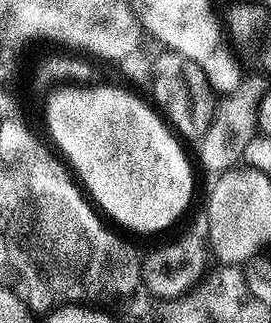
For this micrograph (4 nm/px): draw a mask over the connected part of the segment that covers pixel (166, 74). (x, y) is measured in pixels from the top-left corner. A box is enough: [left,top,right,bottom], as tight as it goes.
[153,52,215,140]

